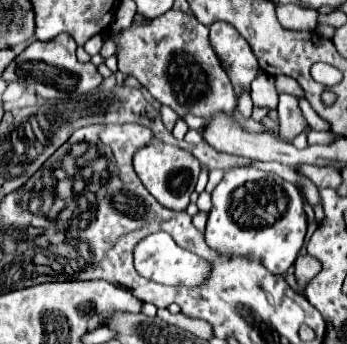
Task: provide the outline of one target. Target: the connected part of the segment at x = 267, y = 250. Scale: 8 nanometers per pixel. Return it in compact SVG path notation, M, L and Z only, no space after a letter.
M233 167L225 171L223 181L215 187L211 197L213 207L205 229L209 247L225 255L257 257L277 275L295 263L307 233L307 215L293 183L283 181L275 173L259 171L257 167Z

